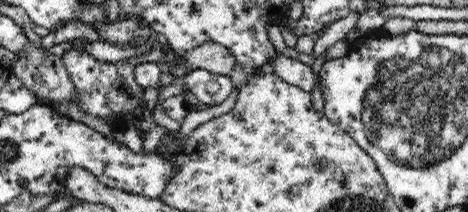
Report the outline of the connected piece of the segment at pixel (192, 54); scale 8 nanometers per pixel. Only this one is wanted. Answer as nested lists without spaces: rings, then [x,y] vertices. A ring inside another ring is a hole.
[[[204,42],[183,56],[183,64],[189,69],[205,69],[210,73],[229,76],[237,64],[232,52],[216,42]]]

